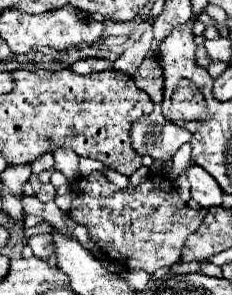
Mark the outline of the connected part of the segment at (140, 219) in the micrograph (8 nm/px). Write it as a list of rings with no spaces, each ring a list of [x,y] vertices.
[[[94,171],[88,176],[80,177],[73,185],[73,204],[69,216],[77,224],[85,224],[89,228],[91,240],[117,264],[125,268],[137,268],[153,274],[163,266],[173,266],[181,260],[181,248],[189,234],[193,234],[203,222],[207,210],[189,208],[173,188],[173,182],[165,174],[151,174],[149,180],[135,187],[120,188],[107,180],[107,176]]]

